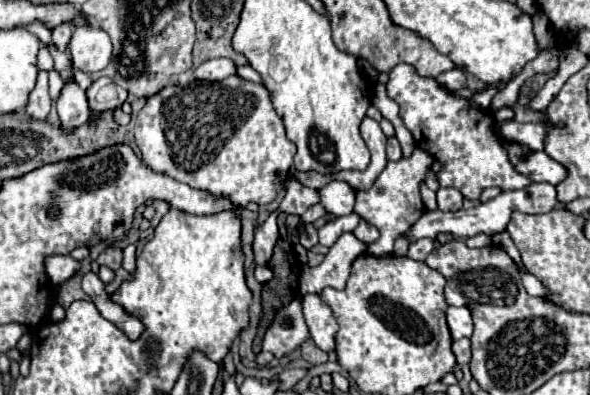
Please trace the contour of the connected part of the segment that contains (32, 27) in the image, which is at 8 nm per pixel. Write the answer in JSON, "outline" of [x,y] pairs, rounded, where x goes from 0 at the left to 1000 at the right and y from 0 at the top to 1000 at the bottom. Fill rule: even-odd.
{"outline":[[[56,56],[56,61],[49,61],[49,66],[46,66],[46,76],[49,76],[49,81],[56,81],[56,86],[69,101],[69,111],[73,111],[76,122],[86,111],[86,81],[83,81],[69,56]]]}

